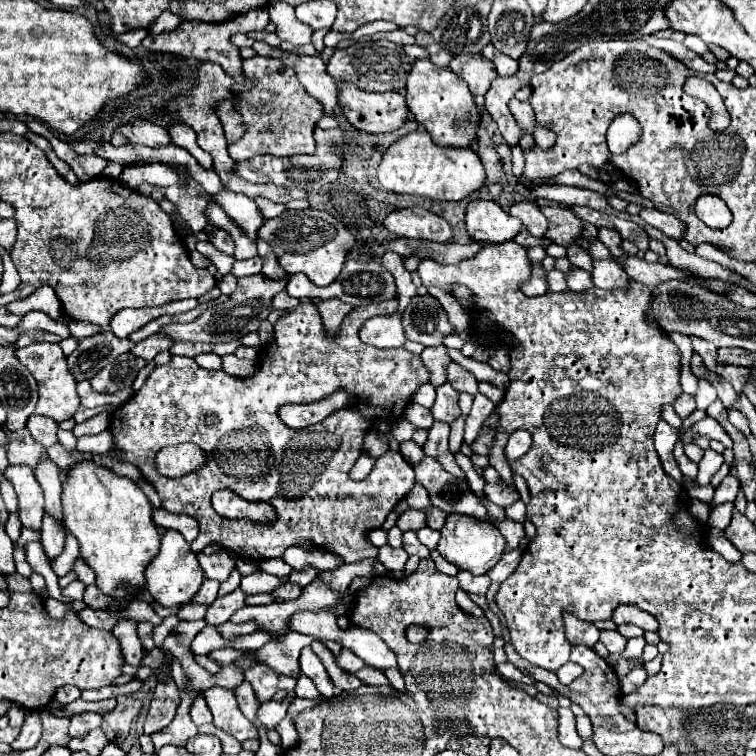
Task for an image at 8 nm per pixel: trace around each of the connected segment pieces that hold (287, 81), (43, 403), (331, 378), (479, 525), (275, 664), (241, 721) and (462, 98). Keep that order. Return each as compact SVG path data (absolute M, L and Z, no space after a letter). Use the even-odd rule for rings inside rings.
M254 55L244 61L244 75L254 79L254 87L234 99L234 105L246 123L246 133L238 143L228 145L230 157L234 161L244 161L264 153L278 157L314 153L312 133L316 123L324 117L324 107L300 85L294 69L286 67L280 59Z
M32 343L24 349L16 349L16 357L20 359L22 365L28 365L28 371L38 381L40 399L36 405L36 413L50 417L56 423L74 417L74 413L80 405L80 397L76 393L76 379L72 377L72 373L66 367L66 357L64 357L60 345L58 343Z
M390 299L390 301L384 301L384 303L370 303L370 305L364 305L364 307L354 307L354 309L346 315L346 319L343 320L340 327L340 335L338 335L336 339L328 339L328 337L324 335L322 321L320 321L320 315L318 315L316 307L314 307L312 303L300 303L298 307L290 309L290 313L284 315L284 317L274 325L274 341L268 343L268 345L264 345L264 347L260 347L258 371L256 371L256 375L246 377L246 379L232 377L232 375L228 375L228 373L224 373L224 371L208 371L208 369L202 369L202 367L196 365L194 359L188 359L188 357L172 357L172 361L176 361L176 365L170 363L170 365L156 367L156 369L150 373L150 377L144 381L142 389L136 391L136 393L132 395L130 401L126 401L124 405L120 405L118 411L112 411L112 423L110 423L108 431L110 431L112 437L114 437L114 447L112 447L112 451L110 451L110 457L114 457L114 459L118 459L118 461L124 461L124 463L132 463L134 467L138 467L140 473L144 475L144 479L146 479L148 483L152 483L154 489L158 491L158 495L160 495L160 499L162 499L162 507L164 507L166 511L170 511L170 513L184 513L184 515L190 515L190 517L194 517L194 519L198 521L200 533L198 533L198 537L196 537L196 539L192 541L192 545L190 545L190 547L192 547L192 553L200 553L206 545L218 543L218 545L222 545L226 551L230 551L230 553L236 555L236 557L258 561L258 559L282 557L284 551L286 551L290 545L296 545L296 543L300 543L300 541L308 541L308 543L312 543L314 547L320 547L320 549L324 549L324 551L334 553L334 555L340 557L344 563L356 563L356 561L362 561L362 559L378 557L378 547L374 547L374 545L370 543L368 533L374 531L374 529L380 529L382 523L384 523L384 519L386 519L386 515L396 507L398 501L402 501L402 499L410 493L410 489L412 489L414 483L416 483L416 481L414 481L414 469L412 469L412 465L402 457L402 453L389 450L388 453L377 459L374 469L370 471L370 475L368 475L366 479L354 481L354 479L350 479L348 473L350 473L350 469L354 467L354 463L356 463L360 451L362 451L364 435L374 427L374 423L378 423L380 419L382 419L382 421L388 421L388 423L400 421L400 419L402 419L402 413L404 413L406 405L412 401L412 395L416 393L416 389L418 389L420 385L424 385L424 383L430 379L428 369L426 369L424 363L420 361L420 355L414 355L414 353L410 353L410 351L406 351L406 349L402 349L402 347L400 347L400 349L376 349L376 347L364 345L364 343L360 341L358 331L360 331L362 323L364 323L366 319L376 317L376 315L392 315L392 313L396 313L396 311L398 311L398 299ZM338 389L350 393L352 399L354 399L354 403L352 403L350 407L342 407L342 409L334 411L332 415L328 415L328 417L326 417L324 421L320 421L318 425L310 425L310 427L304 427L304 429L292 429L292 427L288 427L288 425L284 425L284 423L280 421L278 409L280 409L282 405L286 405L286 403L312 403L312 401L320 401L320 399L332 395L332 393L338 391ZM180 441L194 441L198 447L202 447L202 449L208 453L208 465L204 465L202 469L192 471L192 473L188 473L188 475L184 475L184 477L180 477L180 479L162 477L162 475L156 471L156 467L154 467L154 455L156 455L162 447L174 445L174 443L180 443ZM234 483L242 483L240 495L242 495L244 499L248 499L248 501L262 501L262 499L266 499L266 497L264 497L264 493L266 493L266 491L264 491L264 485L266 485L266 483L272 483L272 507L278 509L278 521L274 521L272 527L270 527L270 525L262 525L262 523L256 523L256 521L250 521L250 519L226 519L226 517L220 517L220 515L212 509L210 497L212 497L212 493L218 491L218 489L234 487Z
M448 515L442 531L440 531L440 541L438 541L438 553L454 563L458 569L470 571L472 575L484 575L488 569L492 569L492 565L496 565L496 561L500 561L502 553L504 553L504 537L500 535L500 531L488 523L488 521L480 521L476 517L468 517L468 515Z
M290 631L282 639L272 639L260 651L256 651L254 653L254 663L262 661L264 665L268 663L268 667L278 671L278 673L298 677L300 675L300 665L298 665L300 649L310 645L312 641L316 641L316 639Z
M210 687L204 691L204 699L214 715L214 725L234 735L238 741L246 741L258 737L256 727L240 713L236 705L236 697L232 689L226 687Z
M418 59L408 75L406 89L408 89L406 103L414 113L414 119L426 127L436 145L470 147L476 141L480 113L468 85L464 85L464 79L456 77L456 73L432 65L430 59Z

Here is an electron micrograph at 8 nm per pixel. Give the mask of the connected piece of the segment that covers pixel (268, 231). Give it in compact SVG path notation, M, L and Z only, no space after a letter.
M310 207L304 211L284 211L280 217L264 221L258 235L274 247L274 253L286 273L306 273L308 279L320 287L336 281L346 263L346 255L356 243L356 237L338 219L326 211Z

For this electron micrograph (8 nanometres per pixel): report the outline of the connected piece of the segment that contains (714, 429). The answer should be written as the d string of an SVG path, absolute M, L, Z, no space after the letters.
M706 417L706 419L698 421L690 431L686 431L684 437L682 437L682 443L692 441L694 435L706 435L706 437L710 437L710 439L720 441L720 443L722 443L724 447L728 447L728 449L732 447L732 439L730 439L728 433L722 429L722 425L720 425L716 419L712 419L712 417Z

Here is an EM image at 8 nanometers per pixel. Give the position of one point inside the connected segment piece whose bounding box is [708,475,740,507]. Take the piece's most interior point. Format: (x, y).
(727, 490)

